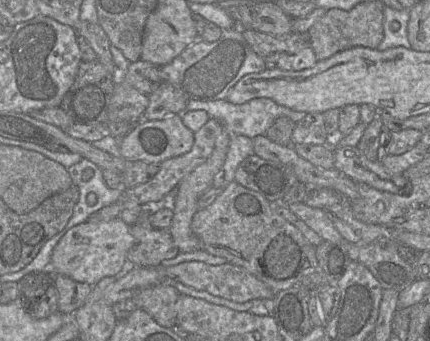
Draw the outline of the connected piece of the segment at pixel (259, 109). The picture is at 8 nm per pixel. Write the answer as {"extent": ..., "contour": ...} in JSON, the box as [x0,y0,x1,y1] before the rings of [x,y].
{"extent":[186,98,307,139],"contour":[[[256,98],[244,104],[232,104],[225,100],[189,100],[186,110],[204,110],[210,118],[217,119],[231,135],[243,135],[253,139],[265,135],[275,119],[281,116],[295,123],[307,113],[292,110],[269,98]]]}

